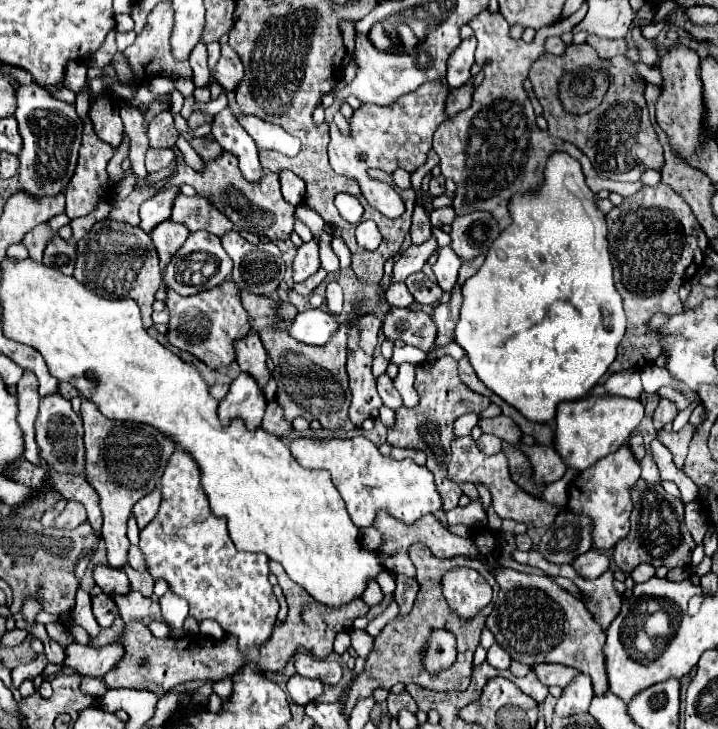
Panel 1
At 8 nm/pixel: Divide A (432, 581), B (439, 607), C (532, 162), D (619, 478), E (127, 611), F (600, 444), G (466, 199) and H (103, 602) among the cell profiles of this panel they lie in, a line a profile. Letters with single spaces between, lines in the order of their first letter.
A B
C G
D
E
F
H

